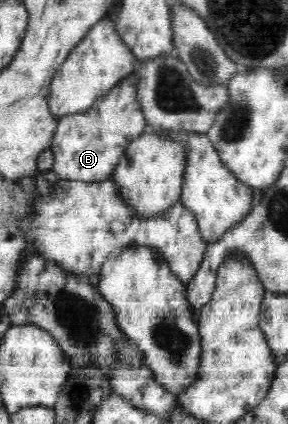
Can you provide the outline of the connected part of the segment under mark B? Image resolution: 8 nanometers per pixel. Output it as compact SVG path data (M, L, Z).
M133 73L98 99L89 111L59 119L50 149L54 155L52 170L61 179L81 182L110 179L127 145L148 130L145 114L137 101L137 83L138 78Z

